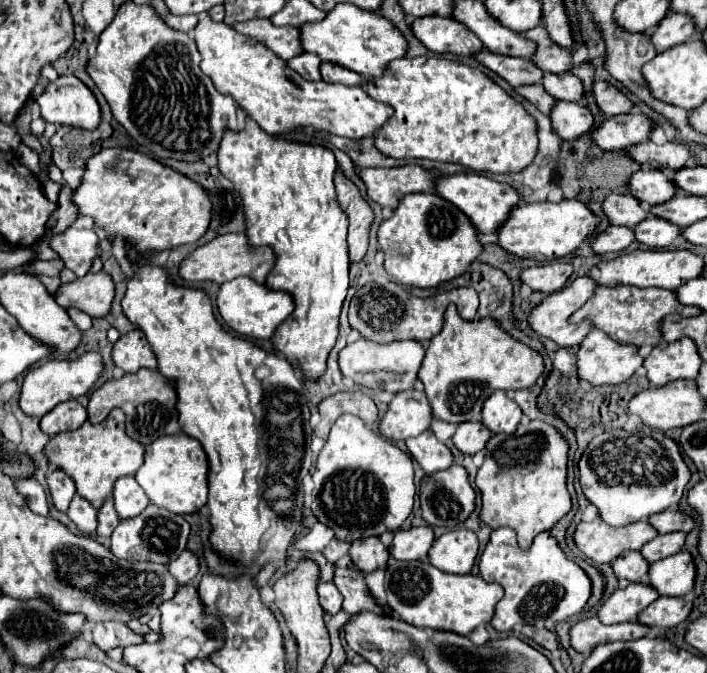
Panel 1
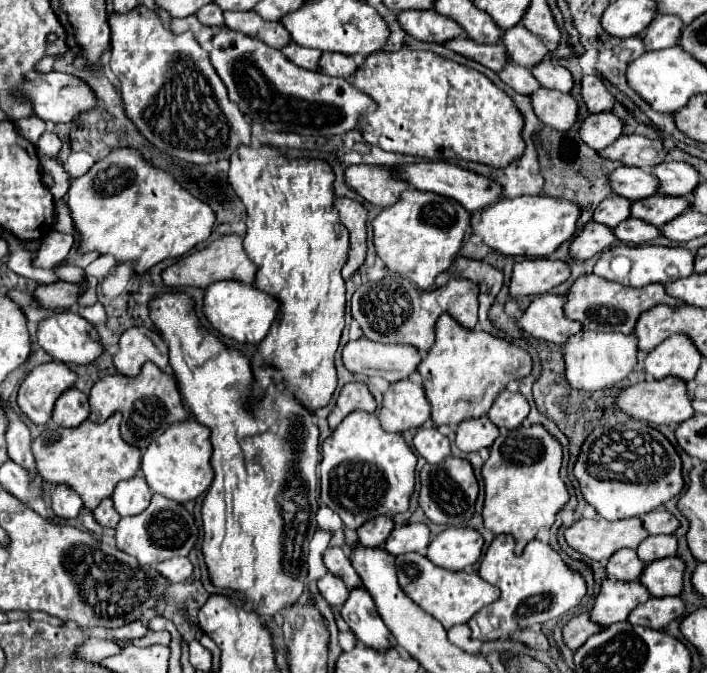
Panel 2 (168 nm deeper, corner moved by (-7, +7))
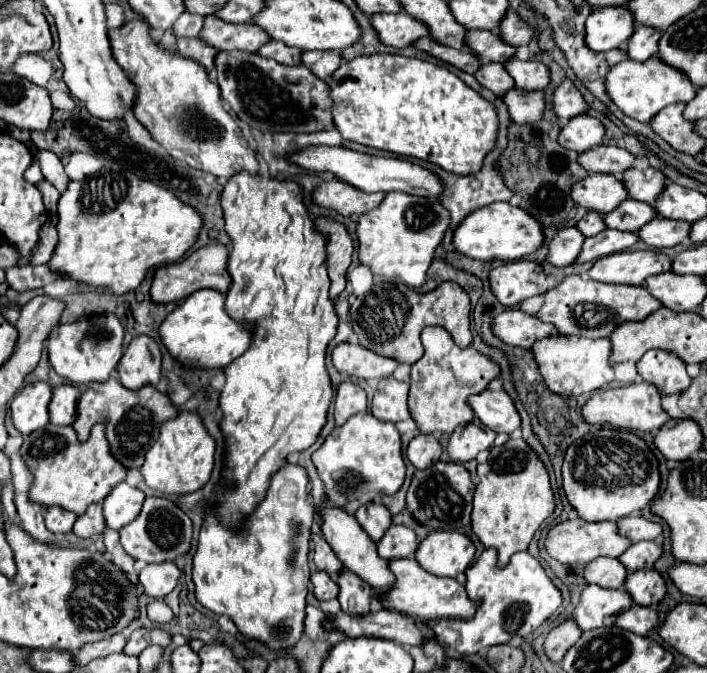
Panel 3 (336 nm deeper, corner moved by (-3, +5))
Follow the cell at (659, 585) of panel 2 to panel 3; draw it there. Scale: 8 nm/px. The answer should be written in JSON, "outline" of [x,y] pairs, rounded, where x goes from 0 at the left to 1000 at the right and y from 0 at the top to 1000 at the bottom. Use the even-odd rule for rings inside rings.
{"outline":[[[926,845],[890,851],[884,860],[884,875],[890,878],[890,884],[901,899],[915,899],[915,902],[929,899],[943,881],[941,860]]]}

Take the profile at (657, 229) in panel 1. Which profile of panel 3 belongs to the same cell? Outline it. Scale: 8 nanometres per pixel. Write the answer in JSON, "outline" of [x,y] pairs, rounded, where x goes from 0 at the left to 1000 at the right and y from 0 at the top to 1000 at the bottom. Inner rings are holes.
{"outline":[[[856,340],[842,352],[833,352],[825,361],[825,373],[819,379],[816,391],[827,391],[836,385],[847,385],[873,373],[884,373],[890,367],[895,367],[904,358],[901,346],[893,343],[873,343],[873,340]]]}

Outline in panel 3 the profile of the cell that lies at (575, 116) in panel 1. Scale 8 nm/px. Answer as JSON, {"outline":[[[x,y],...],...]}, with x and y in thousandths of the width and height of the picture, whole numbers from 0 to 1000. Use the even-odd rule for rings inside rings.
{"outline":[[[726,132],[711,141],[728,183],[760,183],[771,168],[771,138],[768,135],[740,135]]]}

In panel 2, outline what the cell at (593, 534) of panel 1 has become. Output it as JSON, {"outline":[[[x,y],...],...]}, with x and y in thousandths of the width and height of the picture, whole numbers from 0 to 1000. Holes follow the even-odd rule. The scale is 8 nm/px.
{"outline":[[[853,768],[819,771],[813,780],[799,786],[799,804],[808,816],[822,825],[850,834],[861,831],[873,816],[901,816],[901,810],[915,798],[909,777],[904,771],[859,774]]]}

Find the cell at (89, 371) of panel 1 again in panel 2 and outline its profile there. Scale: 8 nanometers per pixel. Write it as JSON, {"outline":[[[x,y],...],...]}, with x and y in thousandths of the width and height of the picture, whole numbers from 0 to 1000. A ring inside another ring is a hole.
{"outline":[[[66,539],[50,545],[30,569],[24,602],[50,632],[64,632],[72,623],[81,590],[103,575],[109,557],[92,539]]]}

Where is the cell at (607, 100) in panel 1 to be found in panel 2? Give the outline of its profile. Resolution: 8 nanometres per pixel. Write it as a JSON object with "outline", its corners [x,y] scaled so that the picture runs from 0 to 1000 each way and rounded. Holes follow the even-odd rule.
{"outline":[[[825,111],[822,117],[822,144],[827,150],[827,159],[833,168],[850,168],[850,165],[864,165],[870,147],[867,141],[856,132],[853,117],[844,111]]]}

